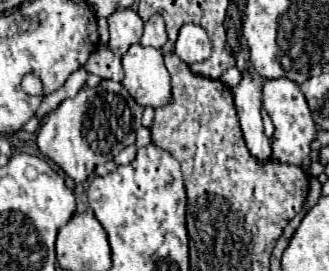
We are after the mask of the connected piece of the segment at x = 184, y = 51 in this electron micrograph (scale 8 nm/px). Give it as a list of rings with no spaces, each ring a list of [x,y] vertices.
[[[194,23],[182,25],[182,29],[178,33],[178,39],[176,39],[174,53],[184,63],[192,65],[192,63],[204,61],[204,59],[210,57],[210,51],[212,51],[210,39],[208,39],[206,31],[200,25],[194,25]]]

